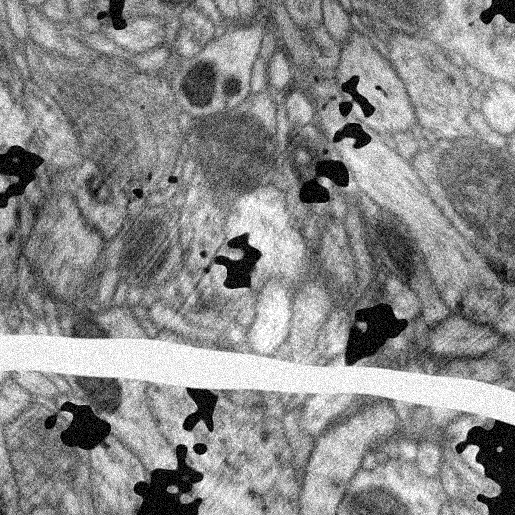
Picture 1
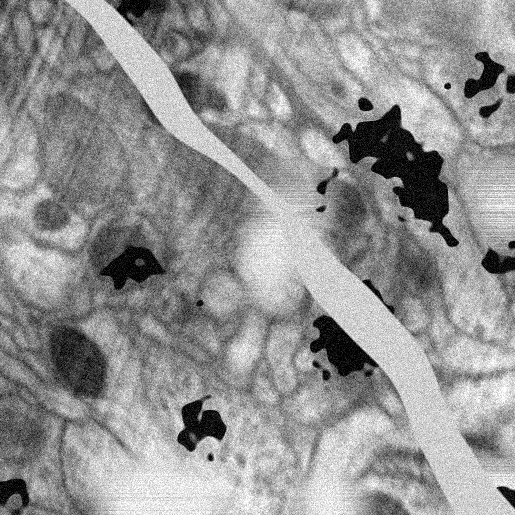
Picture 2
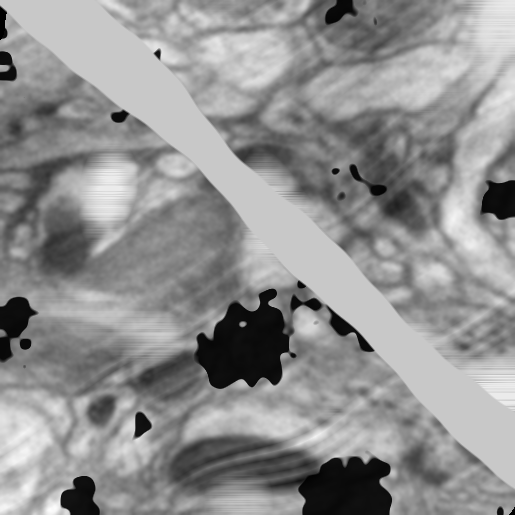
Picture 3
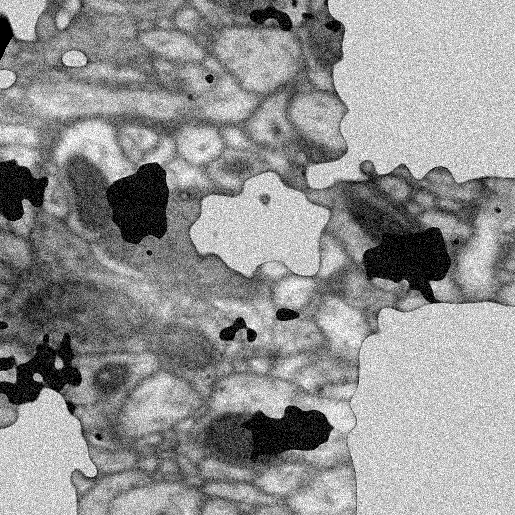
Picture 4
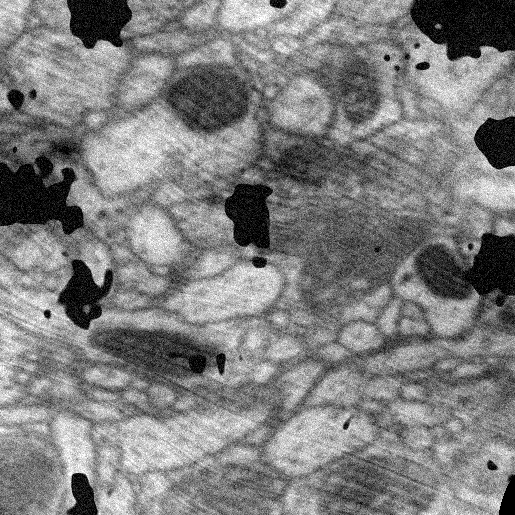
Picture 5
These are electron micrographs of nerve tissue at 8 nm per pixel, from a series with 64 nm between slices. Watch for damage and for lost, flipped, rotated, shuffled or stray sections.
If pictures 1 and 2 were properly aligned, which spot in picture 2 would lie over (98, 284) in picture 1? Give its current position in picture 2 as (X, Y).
(69, 292)

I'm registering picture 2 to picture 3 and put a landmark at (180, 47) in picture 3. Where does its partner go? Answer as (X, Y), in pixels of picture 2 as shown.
(388, 74)

